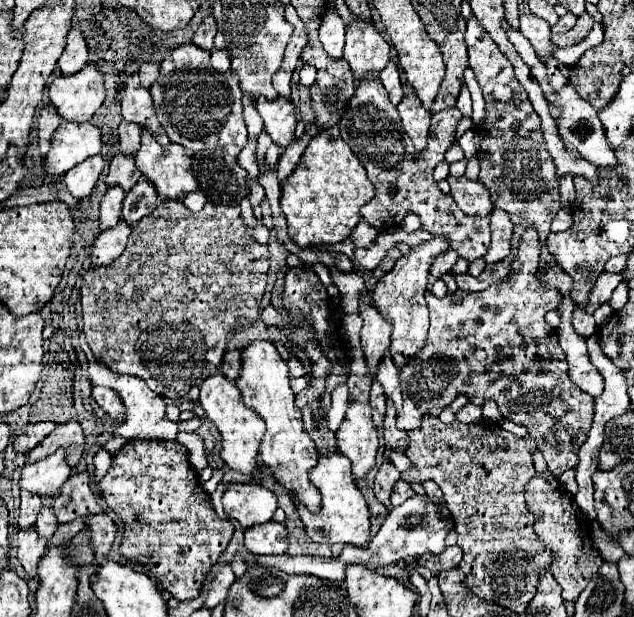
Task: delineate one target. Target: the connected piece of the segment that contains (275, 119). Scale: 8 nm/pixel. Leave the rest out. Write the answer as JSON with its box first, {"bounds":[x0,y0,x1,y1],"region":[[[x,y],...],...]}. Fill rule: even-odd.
{"bounds":[255,97,295,147],"region":[[[257,97],[255,101],[255,109],[259,111],[263,123],[265,123],[265,131],[273,137],[273,141],[279,147],[287,147],[291,143],[293,131],[295,131],[295,107],[291,103],[291,99],[287,97],[277,97],[273,101],[265,99],[265,97]]]}

